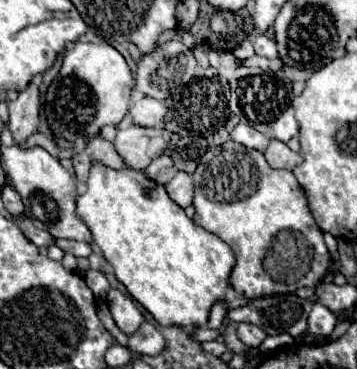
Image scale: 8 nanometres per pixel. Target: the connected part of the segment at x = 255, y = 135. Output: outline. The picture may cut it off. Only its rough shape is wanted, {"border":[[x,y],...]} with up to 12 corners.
{"border":[[236,125],[232,139],[264,151],[268,137],[248,125]]}

